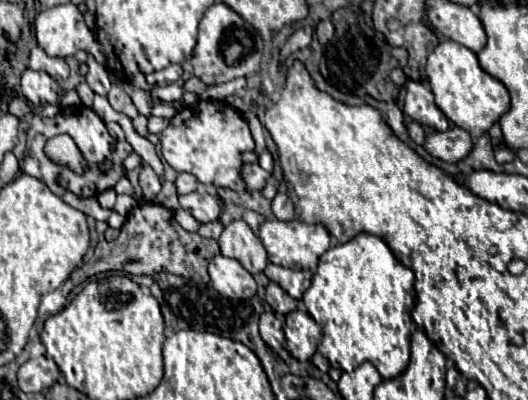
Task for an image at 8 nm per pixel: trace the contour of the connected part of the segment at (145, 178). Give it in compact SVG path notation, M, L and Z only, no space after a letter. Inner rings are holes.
M143 166L143 168L141 168L139 184L141 184L141 188L143 188L143 198L149 200L149 202L153 202L155 196L159 194L159 190L161 190L161 178L153 172L151 166Z

